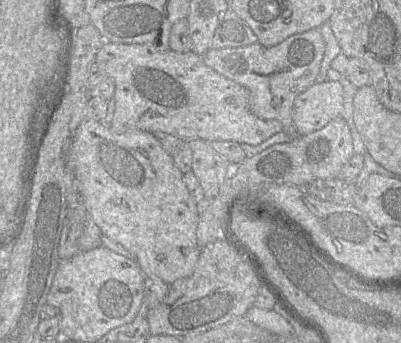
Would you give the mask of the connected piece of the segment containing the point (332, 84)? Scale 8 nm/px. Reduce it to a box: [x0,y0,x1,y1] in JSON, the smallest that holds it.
[292,80,343,136]

